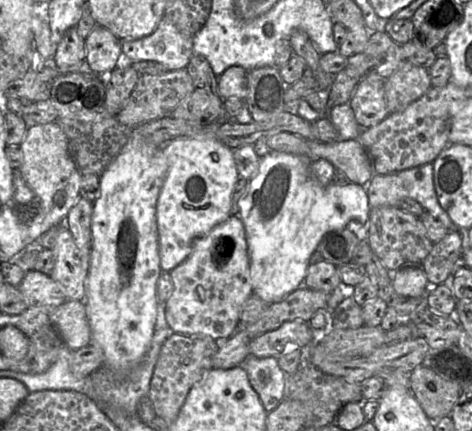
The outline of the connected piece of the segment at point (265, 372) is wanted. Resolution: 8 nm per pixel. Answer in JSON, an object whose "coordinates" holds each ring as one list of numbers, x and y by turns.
{"coordinates":[[248,356,241,366,265,411,274,410,286,397,287,375,279,367,278,360]]}

